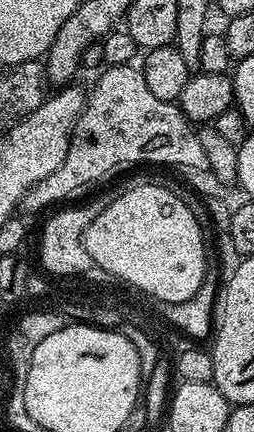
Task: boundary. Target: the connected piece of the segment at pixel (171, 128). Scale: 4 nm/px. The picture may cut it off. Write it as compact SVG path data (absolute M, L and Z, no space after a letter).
M134 64L112 65L99 75L99 82L86 94L83 114L71 132L69 151L61 167L53 175L45 175L23 196L21 205L28 214L35 215L66 202L63 200L74 189L83 189L122 165L148 161L151 165L180 165L183 169L208 168L196 126L187 120L176 102L157 99L149 91L142 68Z

